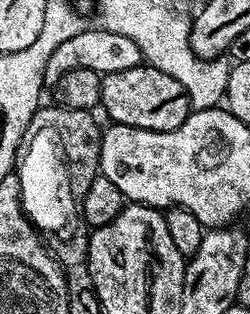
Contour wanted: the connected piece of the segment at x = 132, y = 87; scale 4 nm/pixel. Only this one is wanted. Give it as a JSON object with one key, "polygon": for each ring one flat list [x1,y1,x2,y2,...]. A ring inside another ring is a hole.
{"polygon":[[138,66,134,70,118,70,104,76,100,108,111,123,165,132,186,122,188,113,193,111,194,100,182,82,170,78,170,74,162,74,162,70,151,66]]}

